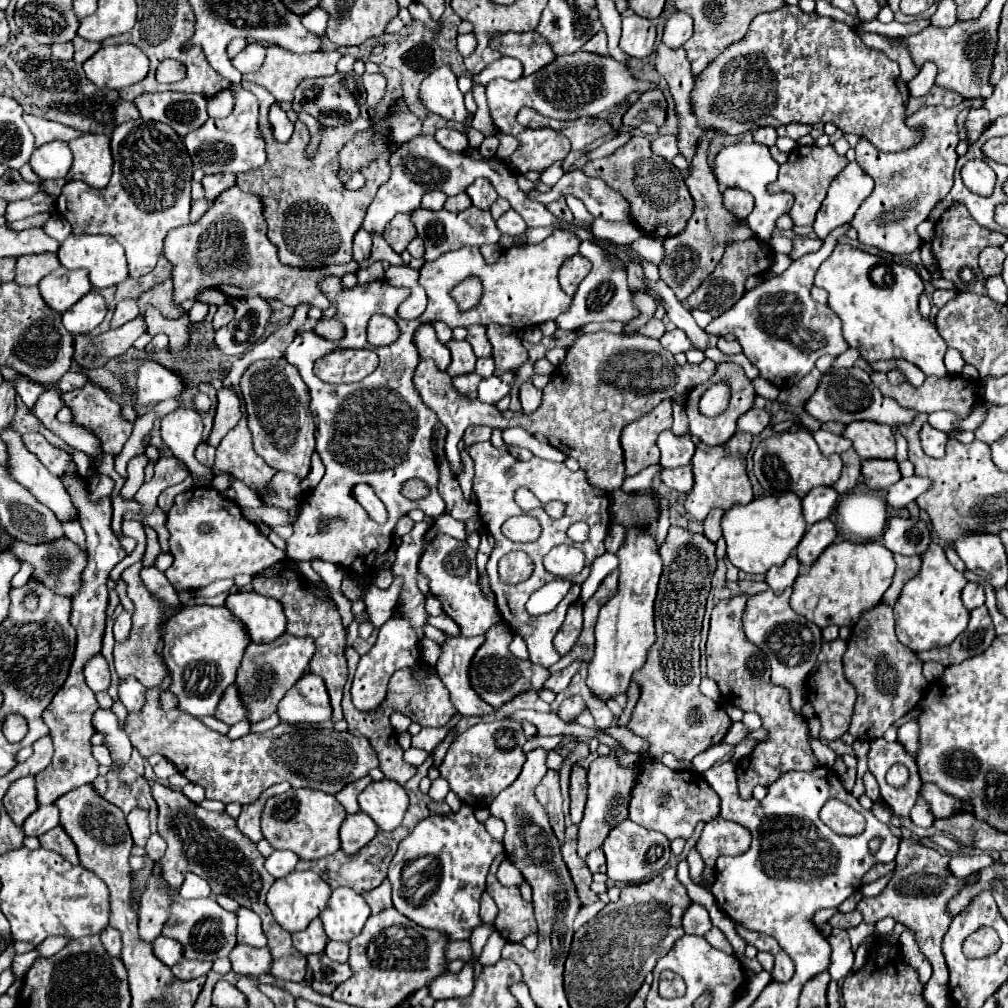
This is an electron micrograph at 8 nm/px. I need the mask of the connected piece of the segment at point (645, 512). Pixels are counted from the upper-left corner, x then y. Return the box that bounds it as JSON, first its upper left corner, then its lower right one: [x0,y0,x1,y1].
[610,490,658,526]

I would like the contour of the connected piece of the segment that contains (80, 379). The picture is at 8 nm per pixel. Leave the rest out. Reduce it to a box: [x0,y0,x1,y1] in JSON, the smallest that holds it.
[58,372,88,392]

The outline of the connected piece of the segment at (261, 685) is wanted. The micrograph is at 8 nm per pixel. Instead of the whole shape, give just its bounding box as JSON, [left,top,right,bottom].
[236,634,314,722]

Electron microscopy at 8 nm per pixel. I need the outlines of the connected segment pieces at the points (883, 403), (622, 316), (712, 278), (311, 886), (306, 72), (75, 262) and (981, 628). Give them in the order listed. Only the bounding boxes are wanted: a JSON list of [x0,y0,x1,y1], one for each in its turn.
[[804,366,916,426],[556,240,638,330],[686,240,772,318],[266,870,332,932],[244,46,342,102],[58,234,128,288],[918,606,994,666]]

